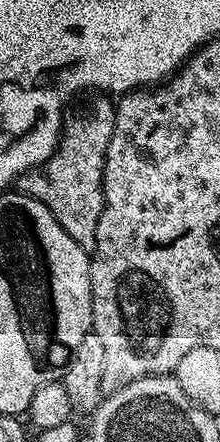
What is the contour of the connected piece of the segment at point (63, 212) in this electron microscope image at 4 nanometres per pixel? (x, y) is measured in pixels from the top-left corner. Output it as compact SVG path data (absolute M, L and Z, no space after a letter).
M87 95L75 110L63 118L63 132L55 154L44 165L23 174L17 189L28 197L37 199L49 207L53 219L85 250L95 248L97 219L103 210L103 168L107 158L109 139L115 126L115 101L107 95Z

